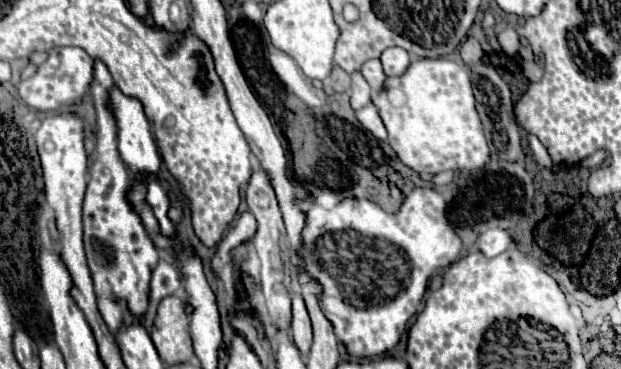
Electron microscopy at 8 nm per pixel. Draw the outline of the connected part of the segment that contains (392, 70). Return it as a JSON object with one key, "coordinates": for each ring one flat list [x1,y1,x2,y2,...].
{"coordinates":[[389,47,389,49,385,49,379,59,381,59,385,75,391,75,391,77,405,73,405,69,411,63,409,53,405,49,401,49,401,47]]}

